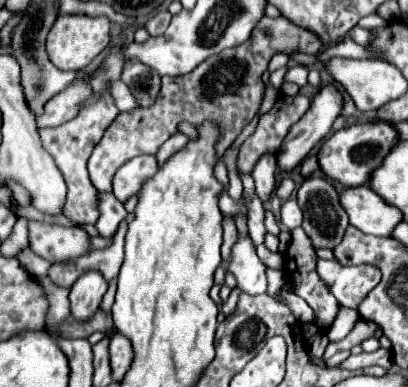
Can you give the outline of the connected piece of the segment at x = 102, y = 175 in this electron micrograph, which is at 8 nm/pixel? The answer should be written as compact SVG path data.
M263 16L253 30L251 38L235 48L227 48L217 56L201 62L193 72L183 76L163 76L161 92L151 108L135 108L131 112L121 112L113 124L105 130L101 142L95 146L89 158L89 176L99 192L113 192L113 174L121 164L141 154L157 154L157 150L171 136L179 132L181 122L189 122L199 128L203 122L213 122L219 128L219 140L215 144L217 158L223 158L225 150L239 136L239 132L255 118L263 100L263 72L273 54L315 54L323 48L321 40L293 22L281 18Z

